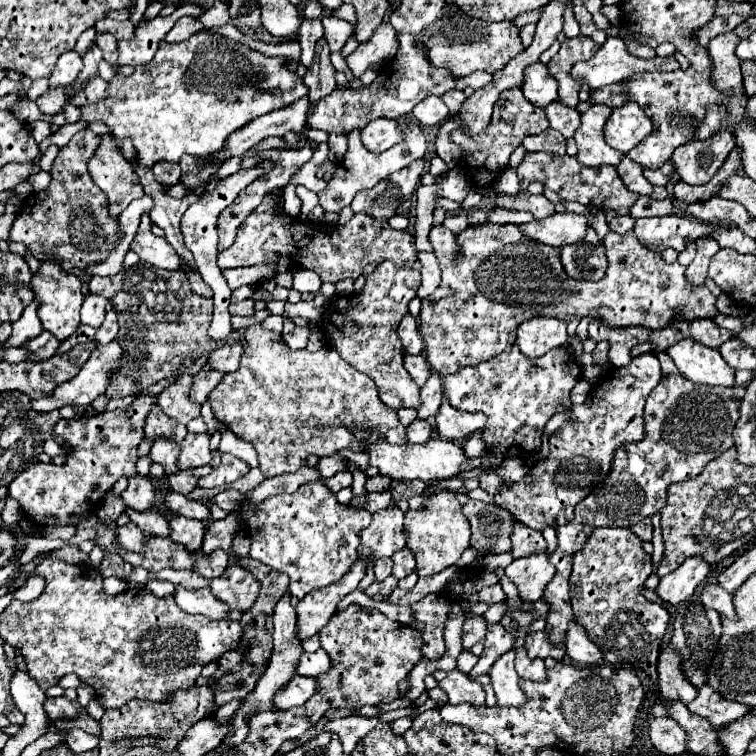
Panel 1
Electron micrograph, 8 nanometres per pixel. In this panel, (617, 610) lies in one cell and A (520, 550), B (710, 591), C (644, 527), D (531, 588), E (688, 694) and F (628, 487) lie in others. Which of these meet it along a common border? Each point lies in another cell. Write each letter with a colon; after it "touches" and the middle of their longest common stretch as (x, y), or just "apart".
A: apart
B: apart
C: touches (635, 534)
D: apart
E: touches (656, 668)
F: touches (575, 552)

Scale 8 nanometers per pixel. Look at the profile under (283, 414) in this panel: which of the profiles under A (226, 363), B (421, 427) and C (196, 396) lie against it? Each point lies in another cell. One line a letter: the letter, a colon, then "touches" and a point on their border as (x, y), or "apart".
A: touches (238, 364)
B: touches (406, 434)
C: touches (216, 385)

